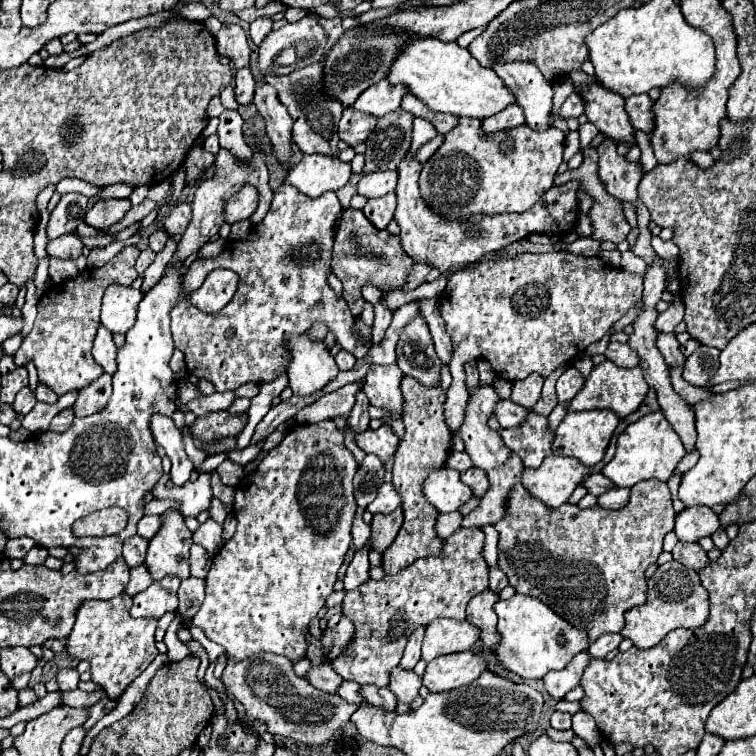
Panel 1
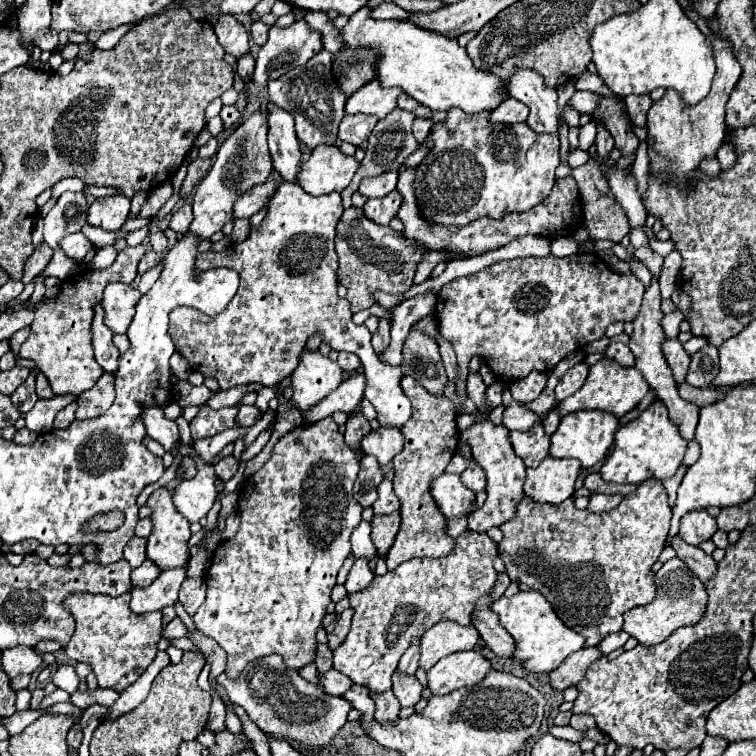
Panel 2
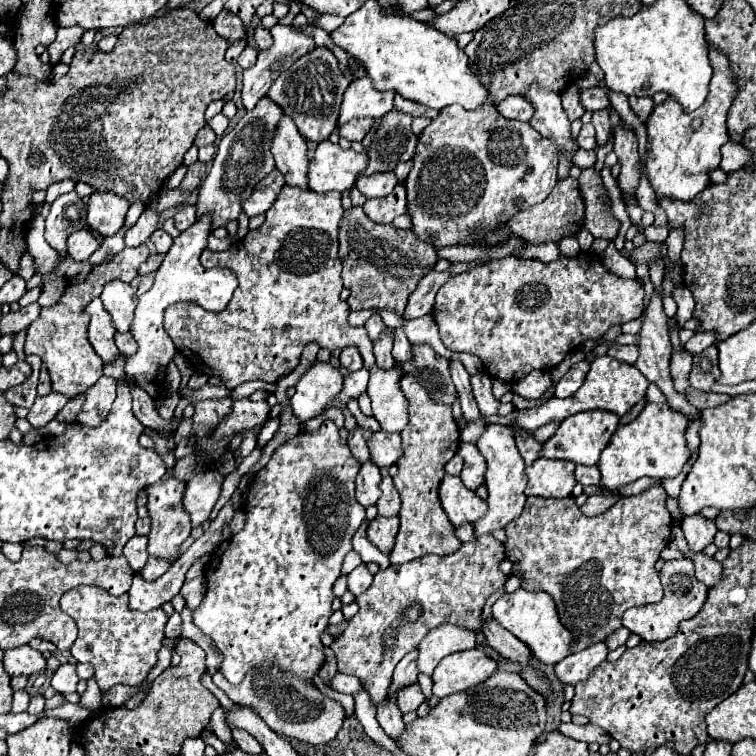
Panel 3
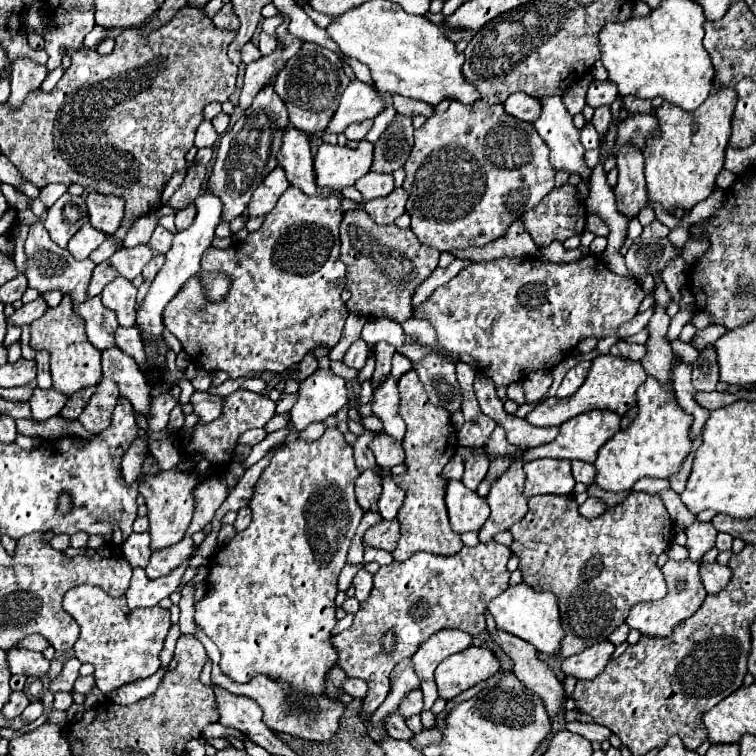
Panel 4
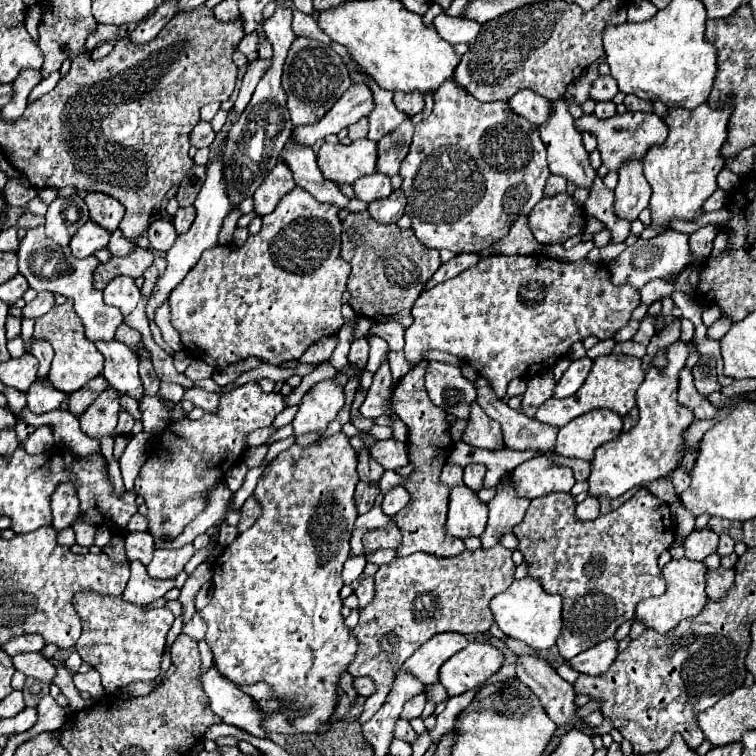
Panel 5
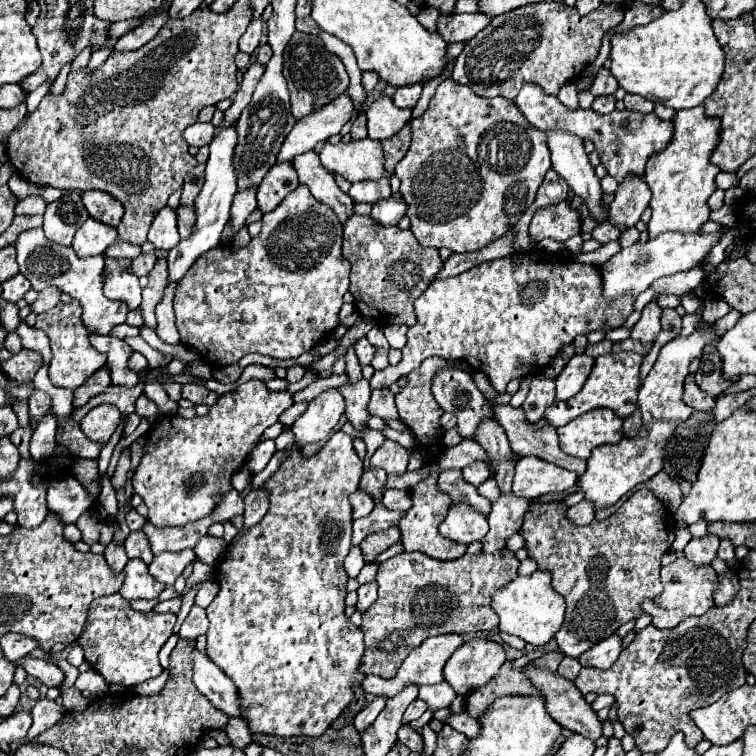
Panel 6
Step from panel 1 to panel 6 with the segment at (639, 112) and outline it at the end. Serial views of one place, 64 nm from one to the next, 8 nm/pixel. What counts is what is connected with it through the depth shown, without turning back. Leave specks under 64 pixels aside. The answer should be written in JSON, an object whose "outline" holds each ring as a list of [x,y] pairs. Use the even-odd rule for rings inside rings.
{"outline":[[[626,94],[624,98],[624,104],[628,110],[638,110],[638,112],[652,112],[654,110],[654,104],[644,100],[642,96],[636,96],[636,94]]]}

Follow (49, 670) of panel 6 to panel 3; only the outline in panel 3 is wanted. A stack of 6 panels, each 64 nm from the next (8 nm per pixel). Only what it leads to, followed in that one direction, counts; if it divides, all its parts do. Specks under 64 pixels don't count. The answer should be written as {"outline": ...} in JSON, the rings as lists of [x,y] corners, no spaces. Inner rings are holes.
{"outline":[[[20,646],[4,652],[4,668],[8,676],[32,676],[46,668],[46,660],[38,650]]]}

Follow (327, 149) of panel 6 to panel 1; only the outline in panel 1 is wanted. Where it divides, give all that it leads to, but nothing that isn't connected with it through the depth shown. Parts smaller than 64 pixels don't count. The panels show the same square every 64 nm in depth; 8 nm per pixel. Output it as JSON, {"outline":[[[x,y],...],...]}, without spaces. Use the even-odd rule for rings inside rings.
{"outline":[[[304,156],[298,164],[288,168],[284,184],[292,184],[302,194],[318,198],[324,192],[342,188],[350,174],[350,164],[334,156]]]}

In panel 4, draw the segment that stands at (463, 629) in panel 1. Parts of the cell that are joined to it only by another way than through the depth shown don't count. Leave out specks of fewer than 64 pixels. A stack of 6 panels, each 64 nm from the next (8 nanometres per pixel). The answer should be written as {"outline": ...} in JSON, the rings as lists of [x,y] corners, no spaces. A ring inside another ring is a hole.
{"outline":[[[444,628],[434,632],[426,642],[420,644],[418,652],[412,656],[412,664],[420,680],[434,680],[436,666],[450,654],[462,652],[472,646],[472,636],[462,630]]]}

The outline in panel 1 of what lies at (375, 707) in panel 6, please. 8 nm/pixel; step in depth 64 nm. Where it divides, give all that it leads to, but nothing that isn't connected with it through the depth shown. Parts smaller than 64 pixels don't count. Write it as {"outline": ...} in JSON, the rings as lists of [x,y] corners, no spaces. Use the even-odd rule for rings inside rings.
{"outline":[[[458,528],[450,538],[444,540],[444,546],[438,556],[420,558],[396,576],[384,576],[382,580],[368,580],[366,584],[360,584],[356,590],[350,592],[346,590],[342,600],[342,614],[348,620],[352,620],[352,624],[356,626],[356,636],[348,646],[348,650],[344,652],[344,656],[332,662],[332,668],[344,680],[354,680],[360,686],[362,684],[388,686],[388,672],[400,664],[404,644],[420,624],[426,626],[436,618],[464,620],[468,600],[488,588],[488,564],[482,558],[482,544],[484,544],[484,532],[480,528]]]}

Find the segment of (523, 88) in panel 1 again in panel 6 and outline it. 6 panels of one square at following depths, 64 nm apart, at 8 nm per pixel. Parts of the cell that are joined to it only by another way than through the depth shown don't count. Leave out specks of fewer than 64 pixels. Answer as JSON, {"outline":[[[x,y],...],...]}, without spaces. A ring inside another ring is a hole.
{"outline":[[[544,130],[544,134],[550,148],[554,172],[558,172],[568,182],[574,194],[584,198],[584,204],[588,206],[592,218],[604,222],[604,208],[600,202],[600,180],[588,160],[582,140],[566,130]]]}

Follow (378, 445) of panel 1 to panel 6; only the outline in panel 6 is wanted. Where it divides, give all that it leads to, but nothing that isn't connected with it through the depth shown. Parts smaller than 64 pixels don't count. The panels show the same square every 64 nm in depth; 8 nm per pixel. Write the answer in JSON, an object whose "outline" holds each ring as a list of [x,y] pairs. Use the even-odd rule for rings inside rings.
{"outline":[[[386,440],[370,458],[370,464],[376,464],[380,468],[384,468],[388,474],[404,474],[406,466],[408,466],[408,458],[410,452],[400,446],[398,442]]]}

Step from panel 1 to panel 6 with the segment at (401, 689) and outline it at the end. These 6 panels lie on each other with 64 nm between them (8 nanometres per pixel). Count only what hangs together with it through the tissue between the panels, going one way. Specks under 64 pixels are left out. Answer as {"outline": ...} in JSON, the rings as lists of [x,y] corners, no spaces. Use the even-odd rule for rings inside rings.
{"outline":[[[414,700],[408,708],[406,708],[406,712],[404,712],[404,724],[410,724],[410,722],[414,722],[414,720],[418,720],[424,712],[426,712],[426,702],[424,700]]]}

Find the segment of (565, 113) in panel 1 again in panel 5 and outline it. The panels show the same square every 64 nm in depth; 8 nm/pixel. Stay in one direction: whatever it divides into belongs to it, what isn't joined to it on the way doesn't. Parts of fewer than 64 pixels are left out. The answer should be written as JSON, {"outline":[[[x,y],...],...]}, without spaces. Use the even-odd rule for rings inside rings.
{"outline":[[[598,76],[592,84],[590,90],[590,98],[594,102],[608,102],[616,96],[618,88],[616,88],[616,80],[612,80],[612,76]]]}

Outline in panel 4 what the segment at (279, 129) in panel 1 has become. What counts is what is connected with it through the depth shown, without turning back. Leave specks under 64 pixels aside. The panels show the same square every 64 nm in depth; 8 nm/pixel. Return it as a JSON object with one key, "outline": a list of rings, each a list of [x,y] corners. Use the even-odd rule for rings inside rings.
{"outline":[[[292,124],[284,128],[282,136],[282,146],[276,154],[278,166],[284,168],[286,178],[292,186],[298,186],[304,194],[314,196],[314,194],[330,194],[332,190],[328,188],[316,188],[314,176],[312,176],[312,152],[310,152],[310,142],[308,136],[300,130],[296,130]]]}

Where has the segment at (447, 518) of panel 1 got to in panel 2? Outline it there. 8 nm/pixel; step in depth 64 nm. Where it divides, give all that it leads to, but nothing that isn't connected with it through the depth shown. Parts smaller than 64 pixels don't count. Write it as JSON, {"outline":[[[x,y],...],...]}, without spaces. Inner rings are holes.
{"outline":[[[448,518],[446,528],[448,528],[446,534],[450,534],[452,538],[458,538],[466,530],[466,518]]]}

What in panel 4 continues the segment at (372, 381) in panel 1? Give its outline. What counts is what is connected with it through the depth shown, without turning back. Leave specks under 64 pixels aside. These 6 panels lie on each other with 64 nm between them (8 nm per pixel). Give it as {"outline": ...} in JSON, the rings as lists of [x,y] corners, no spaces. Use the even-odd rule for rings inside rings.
{"outline":[[[288,188],[278,204],[266,214],[262,228],[248,234],[246,242],[236,242],[228,250],[210,246],[202,256],[202,268],[234,276],[230,294],[222,304],[208,304],[200,282],[190,280],[188,286],[180,290],[180,296],[164,310],[166,330],[180,340],[182,350],[190,356],[192,364],[196,362],[196,366],[206,372],[224,370],[230,380],[236,380],[252,378],[264,370],[280,374],[294,368],[302,356],[316,346],[334,348],[342,338],[342,328],[348,318],[348,308],[340,300],[340,292],[346,286],[346,266],[338,258],[338,226],[342,214],[340,198],[334,194],[306,196],[300,188]],[[386,376],[386,380],[372,386],[372,412],[382,420],[384,432],[400,442],[404,438],[406,424],[398,412],[398,406],[398,382],[392,376]]]}

